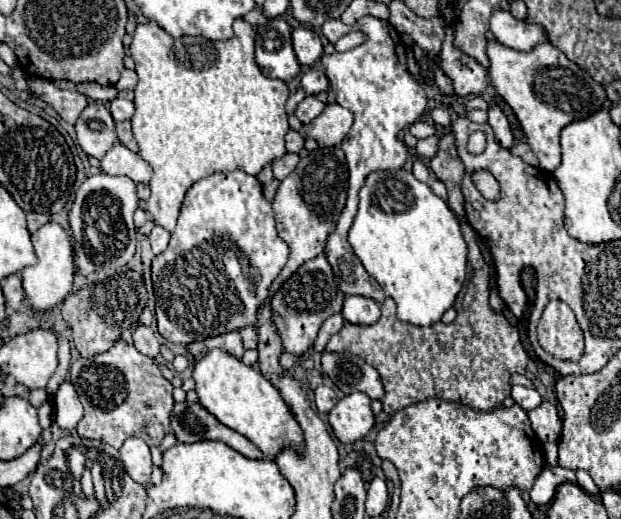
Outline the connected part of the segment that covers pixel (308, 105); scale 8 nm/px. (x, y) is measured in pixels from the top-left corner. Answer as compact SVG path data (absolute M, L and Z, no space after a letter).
M307 95L307 97L297 105L295 115L299 117L299 121L301 121L303 125L309 125L323 109L325 109L325 103L321 103L321 101L319 101L317 97L313 97L313 95Z

